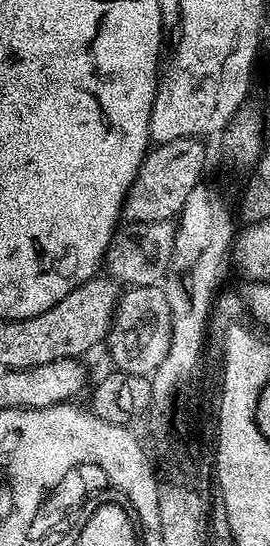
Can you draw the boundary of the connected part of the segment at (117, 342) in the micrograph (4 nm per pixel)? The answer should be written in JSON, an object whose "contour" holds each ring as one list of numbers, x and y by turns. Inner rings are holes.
{"contour":[[143,284,122,291,107,337,112,367,127,374,149,376,157,371,159,362,163,362,170,346,171,306,167,306,165,290,161,286]]}

